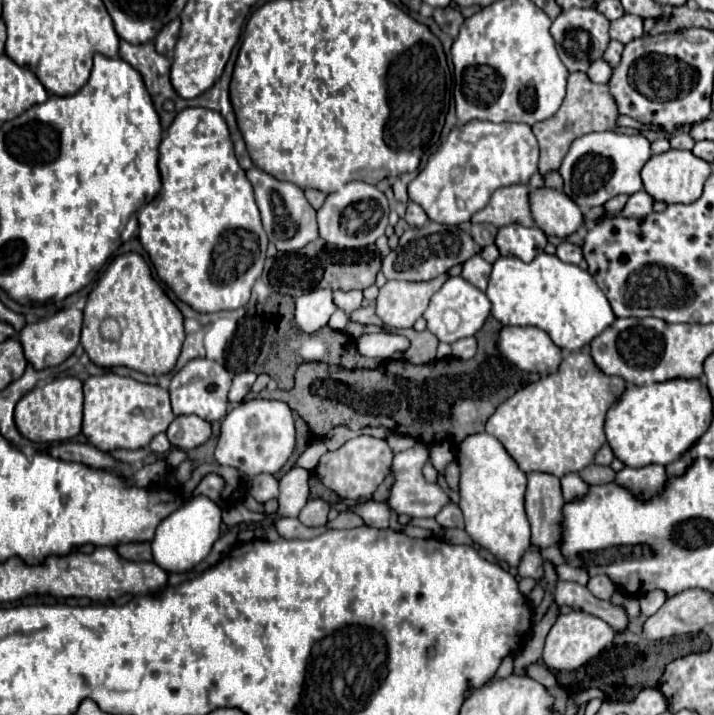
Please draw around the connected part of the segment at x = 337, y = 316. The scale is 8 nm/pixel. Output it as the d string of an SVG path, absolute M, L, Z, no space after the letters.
M336 311L336 313L330 317L328 327L334 329L334 331L344 331L346 323L348 323L348 313L344 313L344 311Z

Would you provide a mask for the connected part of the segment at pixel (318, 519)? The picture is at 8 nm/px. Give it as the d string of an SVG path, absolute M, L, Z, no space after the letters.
M310 499L300 511L298 519L306 527L320 527L320 525L326 525L328 511L330 511L330 503L326 503L324 499Z

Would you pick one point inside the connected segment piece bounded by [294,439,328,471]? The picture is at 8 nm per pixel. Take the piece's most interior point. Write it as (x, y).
(309, 459)

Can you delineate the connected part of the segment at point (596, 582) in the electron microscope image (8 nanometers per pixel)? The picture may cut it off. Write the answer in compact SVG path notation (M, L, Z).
M594 575L594 577L590 577L588 589L598 599L610 599L618 591L618 587L614 587L614 583L610 583L610 577L608 575Z

